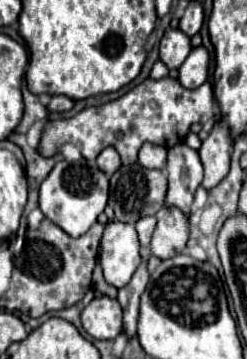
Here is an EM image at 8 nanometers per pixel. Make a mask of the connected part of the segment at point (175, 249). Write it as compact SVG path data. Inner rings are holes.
M164 206L156 214L156 220L158 220L158 226L154 230L152 244L150 244L152 254L162 260L182 254L188 242L188 234L190 234L188 216L180 212L180 208Z

